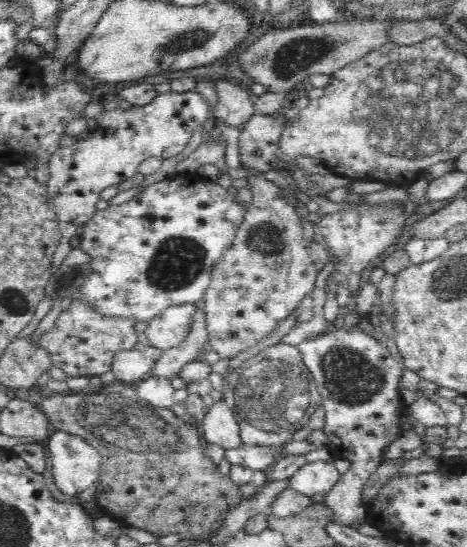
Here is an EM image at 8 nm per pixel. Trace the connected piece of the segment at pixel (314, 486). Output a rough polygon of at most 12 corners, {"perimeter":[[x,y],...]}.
{"perimeter":[[332,460],[303,465],[289,487],[307,496],[326,495],[341,474]]}

